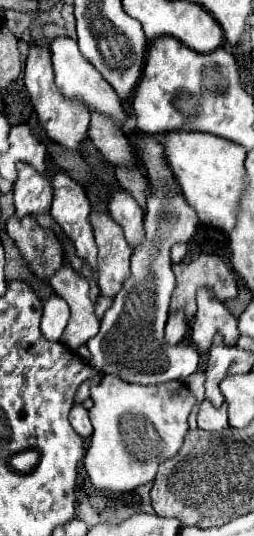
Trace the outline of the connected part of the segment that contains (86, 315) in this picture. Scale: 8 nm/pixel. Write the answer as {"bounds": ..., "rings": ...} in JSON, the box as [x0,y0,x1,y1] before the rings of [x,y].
{"bounds":[50,262,100,350],"rings":[[[64,262],[64,266],[58,270],[54,280],[50,282],[54,292],[62,296],[70,306],[70,322],[64,330],[62,344],[66,344],[70,350],[78,350],[100,328],[100,322],[94,316],[94,304],[88,296],[90,294],[88,280],[78,276],[68,266],[68,262]]]}

